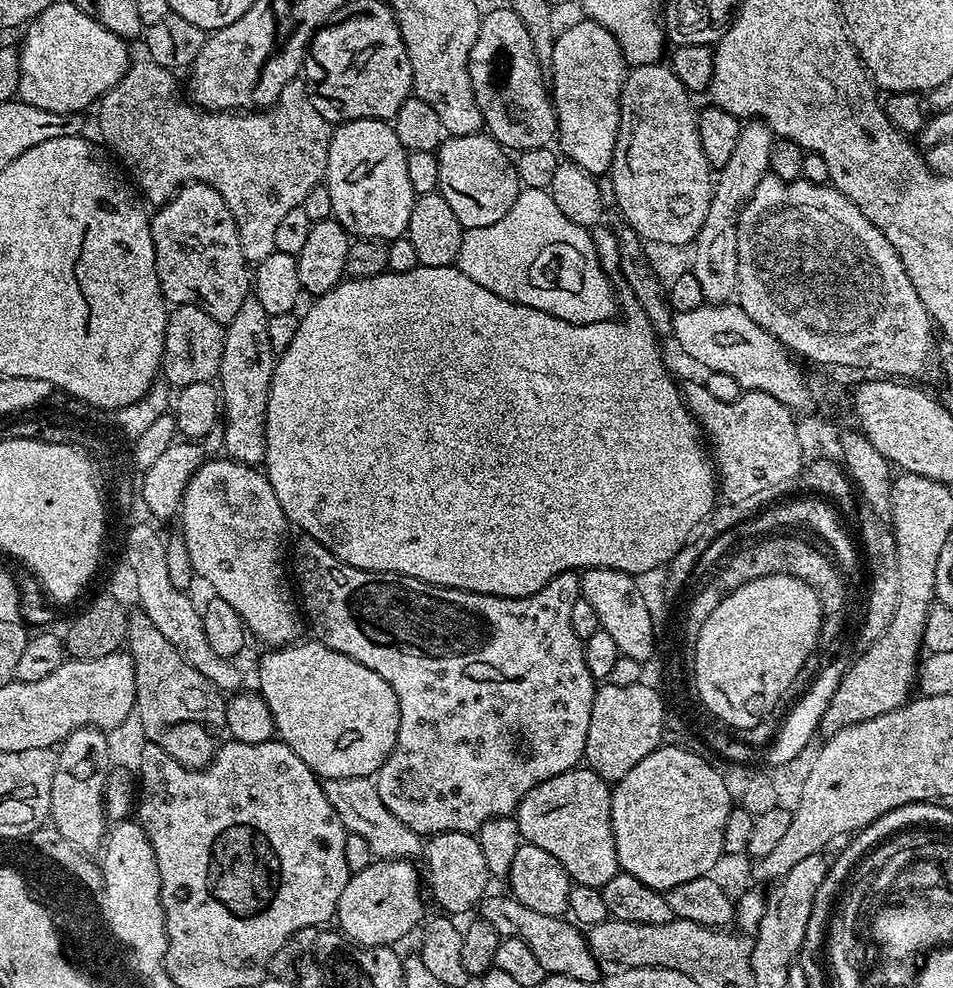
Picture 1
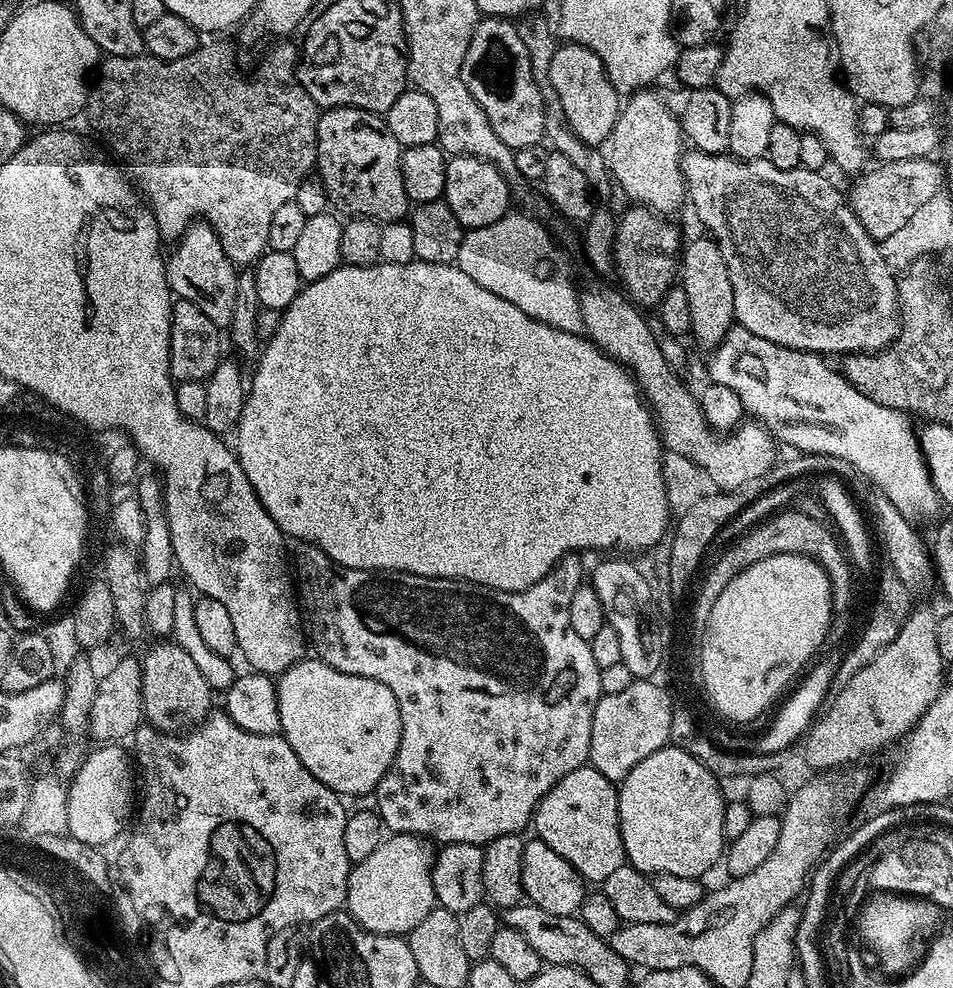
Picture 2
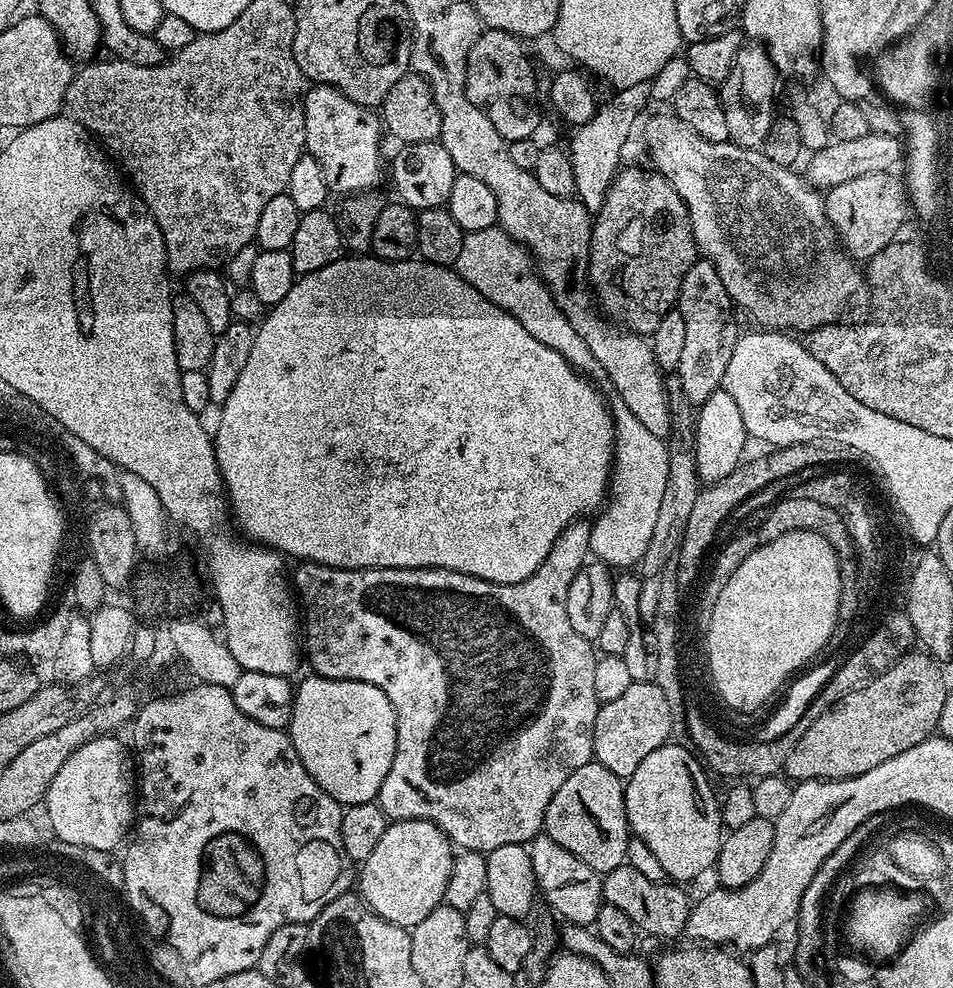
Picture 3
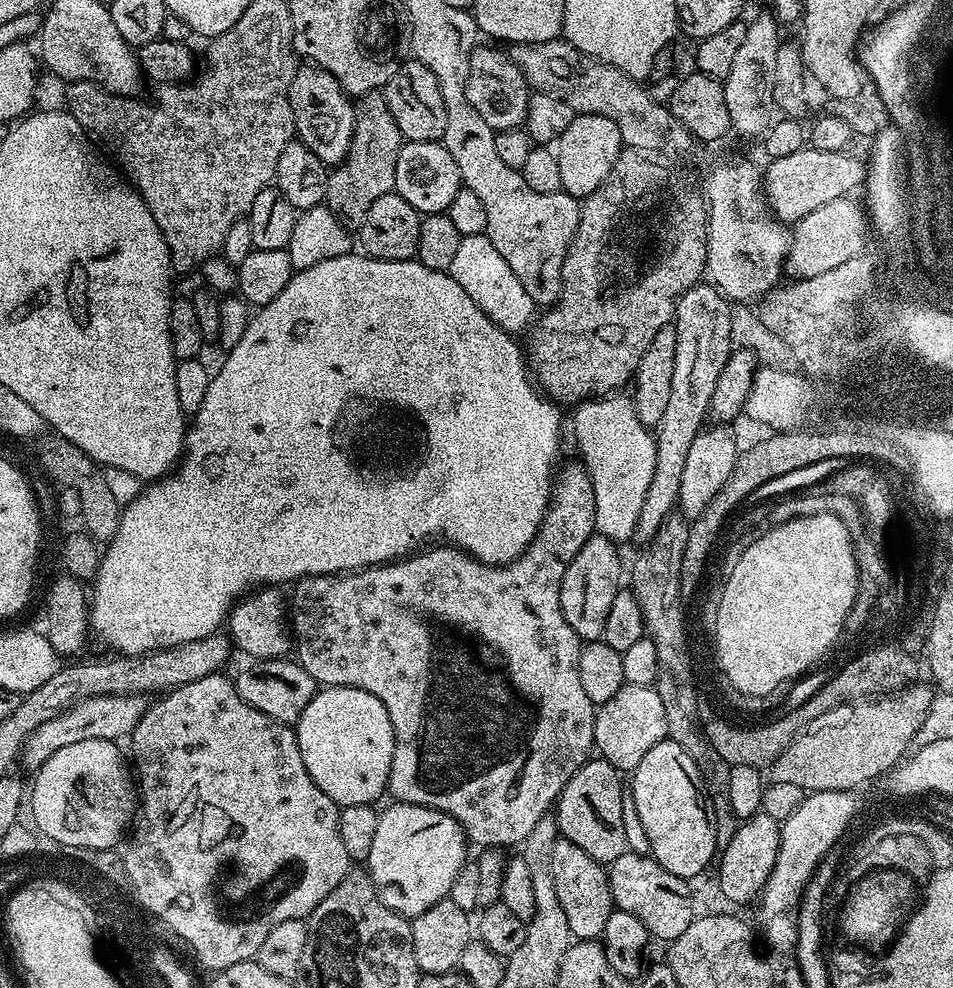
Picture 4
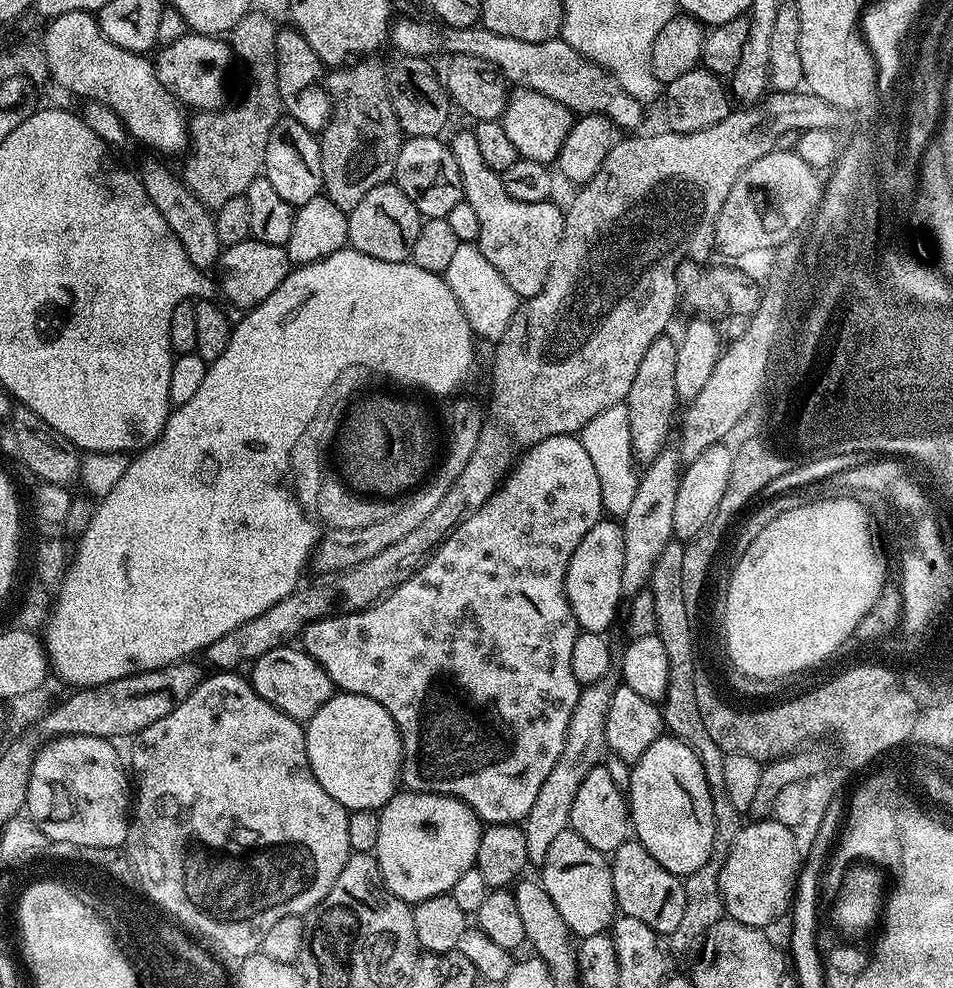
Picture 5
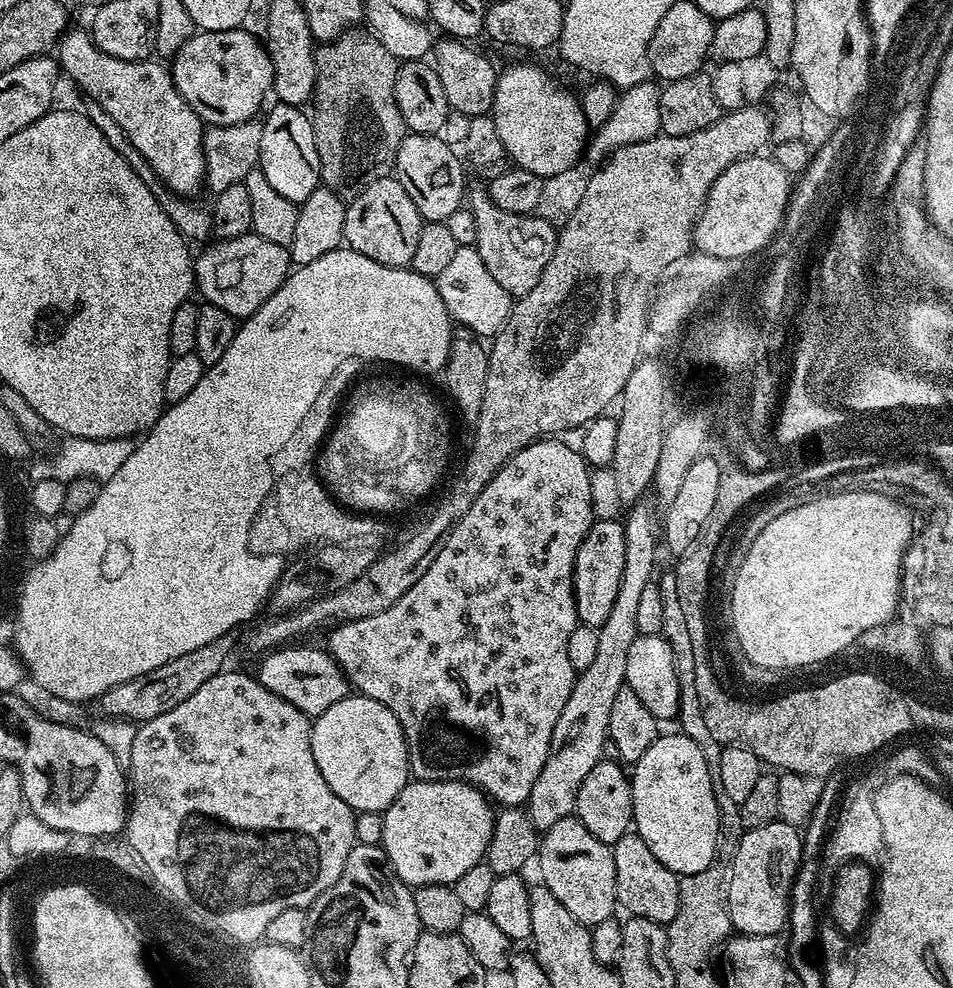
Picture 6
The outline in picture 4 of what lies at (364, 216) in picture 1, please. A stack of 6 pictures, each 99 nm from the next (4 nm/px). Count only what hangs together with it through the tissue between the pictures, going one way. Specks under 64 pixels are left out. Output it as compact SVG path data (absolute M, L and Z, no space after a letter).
M307 62L297 67L288 91L290 110L294 110L296 136L325 166L343 164L354 134L356 109L340 83L317 64Z

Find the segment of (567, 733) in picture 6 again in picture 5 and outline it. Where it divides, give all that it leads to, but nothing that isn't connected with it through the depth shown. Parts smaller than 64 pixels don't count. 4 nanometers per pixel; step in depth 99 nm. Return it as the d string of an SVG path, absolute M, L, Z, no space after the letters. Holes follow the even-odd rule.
M666 446L653 460L647 461L646 467L640 472L638 490L634 490L634 503L630 510L622 518L622 538L626 542L626 550L622 550L622 586L625 593L641 591L651 581L654 562L658 562L658 554L666 550L668 543L674 539L674 498L678 498L678 486L680 485L680 474L682 471L681 449L674 446ZM612 678L599 680L580 689L580 697L570 720L567 740L562 746L562 754L558 758L554 770L550 770L550 778L546 778L546 782L542 782L542 790L538 790L538 798L534 798L534 806L530 806L530 814L526 814L522 821L522 827L526 834L526 854L529 865L543 865L546 853L550 851L554 838L558 838L558 834L569 831L568 819L570 818L570 806L574 804L574 794L578 794L578 786L582 784L582 778L586 778L586 774L590 774L590 770L605 759L608 746L606 742L606 710L610 710L610 698L618 687L617 681L614 680Z

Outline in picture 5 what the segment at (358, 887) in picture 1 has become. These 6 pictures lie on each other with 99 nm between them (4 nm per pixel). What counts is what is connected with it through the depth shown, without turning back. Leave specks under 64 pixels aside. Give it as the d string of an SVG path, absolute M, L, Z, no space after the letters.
M397 791L379 809L378 846L374 853L384 884L398 898L413 906L426 898L451 893L454 882L466 874L476 863L482 821L470 806L452 796L439 796L429 792Z

